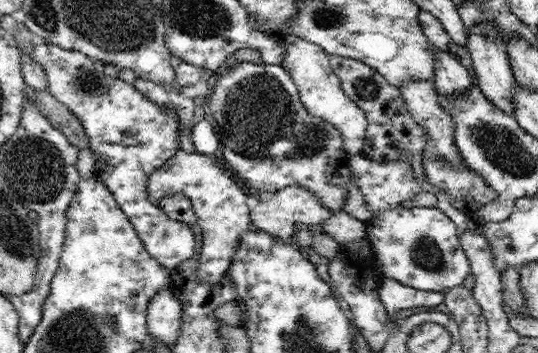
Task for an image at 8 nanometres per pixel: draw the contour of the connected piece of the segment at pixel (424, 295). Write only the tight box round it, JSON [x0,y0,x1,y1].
[378,277,444,316]

